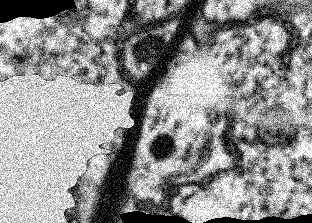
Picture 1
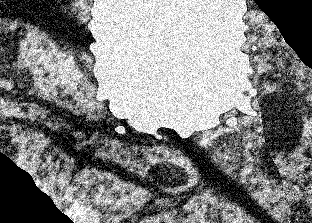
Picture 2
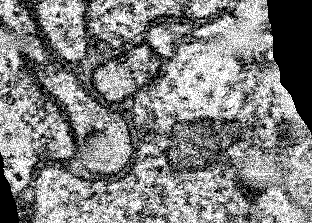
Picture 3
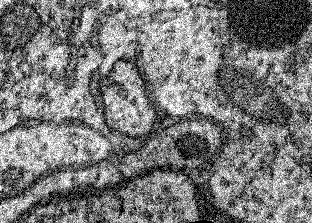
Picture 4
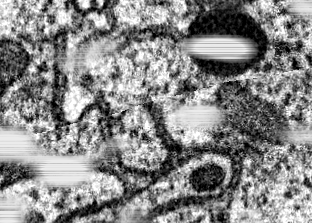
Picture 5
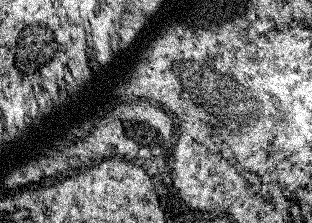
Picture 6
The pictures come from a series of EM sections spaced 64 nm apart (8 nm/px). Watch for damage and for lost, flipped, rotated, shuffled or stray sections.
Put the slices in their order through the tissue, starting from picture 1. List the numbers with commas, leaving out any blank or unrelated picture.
1, 3, 2, 5, 4, 6

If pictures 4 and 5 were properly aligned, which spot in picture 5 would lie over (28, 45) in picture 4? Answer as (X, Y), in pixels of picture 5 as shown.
(17, 78)

